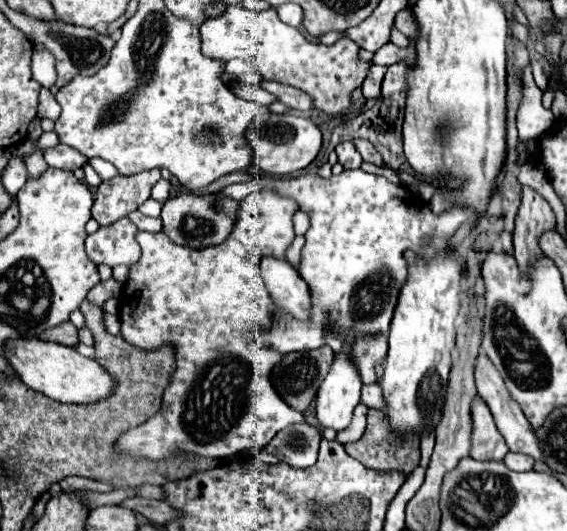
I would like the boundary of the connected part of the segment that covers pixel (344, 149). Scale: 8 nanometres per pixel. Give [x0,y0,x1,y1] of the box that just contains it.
[335,142,361,168]

